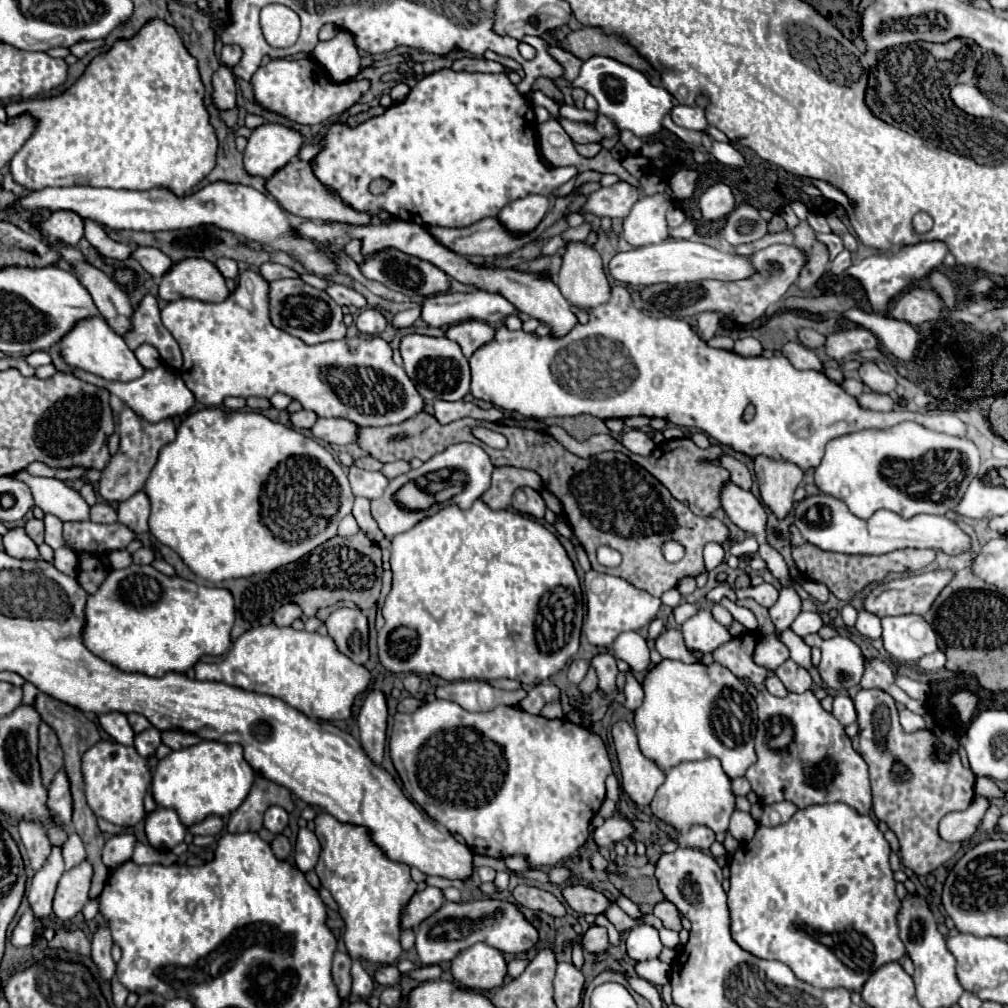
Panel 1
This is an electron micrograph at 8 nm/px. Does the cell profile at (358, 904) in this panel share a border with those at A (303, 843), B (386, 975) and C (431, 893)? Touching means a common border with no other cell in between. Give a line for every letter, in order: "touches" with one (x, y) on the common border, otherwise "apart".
A: touches (320, 846)
B: touches (387, 964)
C: touches (404, 910)

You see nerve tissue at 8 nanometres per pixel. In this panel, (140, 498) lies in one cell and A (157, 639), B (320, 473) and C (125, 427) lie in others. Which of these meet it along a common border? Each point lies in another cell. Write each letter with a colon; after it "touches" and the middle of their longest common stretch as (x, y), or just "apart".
A: apart
B: touches (149, 510)
C: touches (131, 496)

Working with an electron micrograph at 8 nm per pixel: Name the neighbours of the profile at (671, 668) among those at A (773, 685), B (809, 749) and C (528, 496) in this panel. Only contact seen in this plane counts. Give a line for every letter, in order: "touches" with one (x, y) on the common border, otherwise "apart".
A: apart
B: touches (754, 750)
C: apart

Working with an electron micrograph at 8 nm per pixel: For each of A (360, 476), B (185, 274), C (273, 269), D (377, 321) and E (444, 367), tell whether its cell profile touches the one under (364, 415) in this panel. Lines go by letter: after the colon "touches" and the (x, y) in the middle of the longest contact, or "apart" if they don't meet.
A: apart
B: touches (199, 300)
C: touches (262, 277)
D: touches (367, 335)
E: touches (412, 383)

